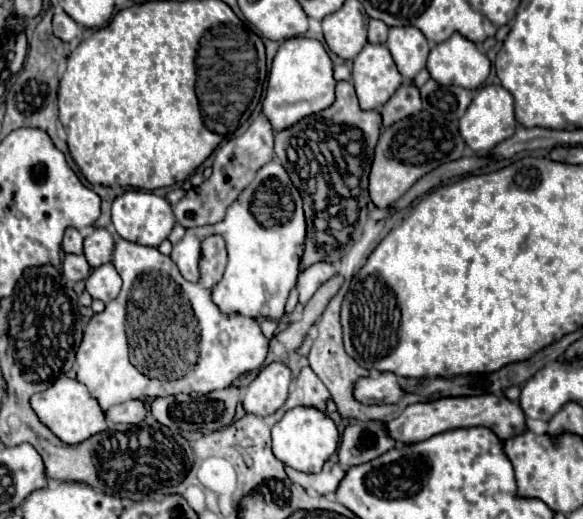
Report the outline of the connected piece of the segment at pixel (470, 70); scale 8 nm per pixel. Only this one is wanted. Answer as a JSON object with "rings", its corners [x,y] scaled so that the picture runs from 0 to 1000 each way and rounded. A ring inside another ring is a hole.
{"rings":[[[789,64],[744,87],[731,129],[755,164],[786,164],[796,171],[820,171],[840,141],[837,110]]]}

